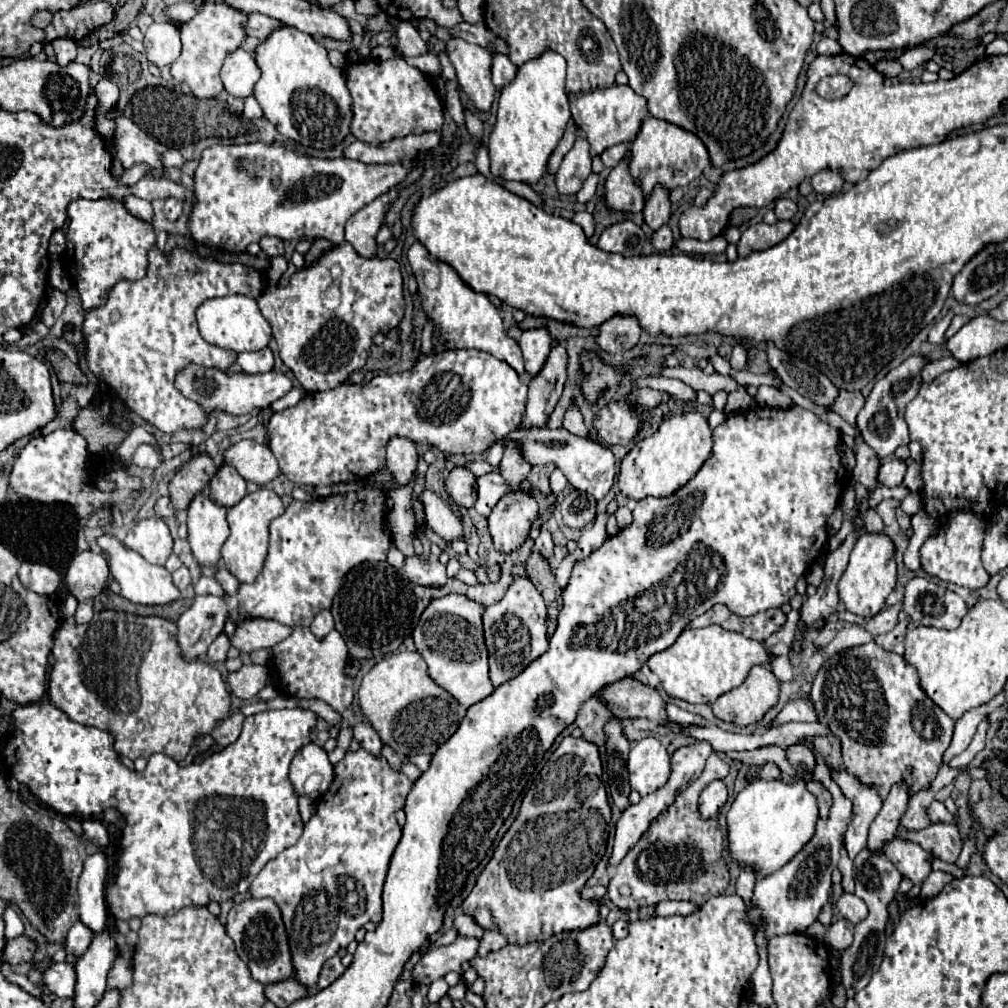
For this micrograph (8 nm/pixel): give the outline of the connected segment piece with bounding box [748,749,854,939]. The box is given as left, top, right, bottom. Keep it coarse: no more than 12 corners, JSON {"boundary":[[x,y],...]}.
{"boundary":[[816,756],[826,819],[782,869],[758,879],[752,925],[804,933],[830,899],[854,803]]}

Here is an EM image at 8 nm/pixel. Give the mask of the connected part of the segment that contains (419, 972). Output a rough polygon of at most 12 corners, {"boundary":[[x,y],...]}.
{"boundary":[[458,937],[414,965],[414,979],[430,985],[476,957],[480,939]]}

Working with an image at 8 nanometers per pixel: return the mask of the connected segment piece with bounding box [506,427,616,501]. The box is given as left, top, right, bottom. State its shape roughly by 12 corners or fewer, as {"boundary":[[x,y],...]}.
{"boundary":[[566,429],[520,431],[532,465],[554,463],[578,491],[602,501],[616,475],[614,455]]}

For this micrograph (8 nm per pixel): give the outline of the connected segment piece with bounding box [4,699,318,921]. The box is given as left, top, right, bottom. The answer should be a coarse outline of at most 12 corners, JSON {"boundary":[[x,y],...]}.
{"boundary":[[48,699],[4,757],[62,815],[126,819],[114,919],[246,893],[302,835],[316,715],[126,769]]}

